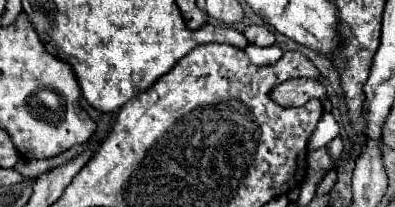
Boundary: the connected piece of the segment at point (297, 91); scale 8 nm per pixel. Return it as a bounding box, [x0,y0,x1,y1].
[271,77,327,107]

